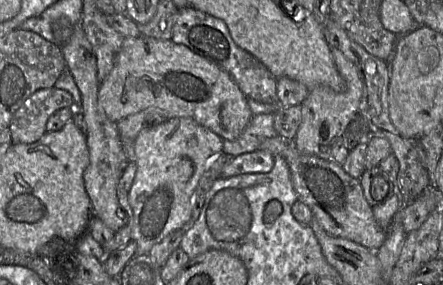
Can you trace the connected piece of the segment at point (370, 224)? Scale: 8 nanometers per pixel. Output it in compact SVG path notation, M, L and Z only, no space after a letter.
M280 135L262 141L258 150L286 160L298 200L309 207L313 217L331 236L352 240L374 251L383 244L387 230L375 220L373 207L365 199L359 179L349 175L340 164L332 159L300 153L294 139Z

